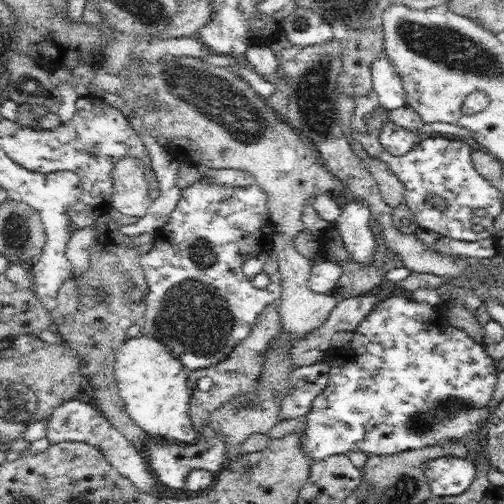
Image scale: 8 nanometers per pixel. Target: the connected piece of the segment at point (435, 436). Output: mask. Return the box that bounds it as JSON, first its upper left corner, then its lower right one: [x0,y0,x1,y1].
[300,294,498,461]

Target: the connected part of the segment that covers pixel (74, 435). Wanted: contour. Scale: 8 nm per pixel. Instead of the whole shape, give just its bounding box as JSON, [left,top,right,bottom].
[46,398,158,494]

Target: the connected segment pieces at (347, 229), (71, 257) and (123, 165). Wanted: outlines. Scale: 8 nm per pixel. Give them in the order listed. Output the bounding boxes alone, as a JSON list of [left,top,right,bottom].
[[334,199,377,266],[66,226,98,275],[111,156,151,218]]

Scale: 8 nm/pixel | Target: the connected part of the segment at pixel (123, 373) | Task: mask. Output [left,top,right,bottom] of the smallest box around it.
[114,334,196,444]

